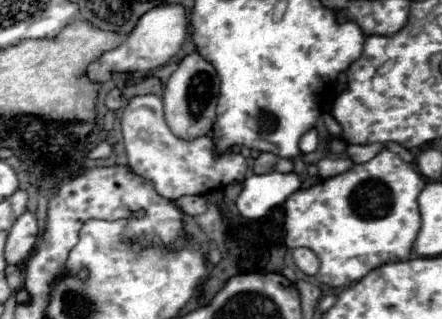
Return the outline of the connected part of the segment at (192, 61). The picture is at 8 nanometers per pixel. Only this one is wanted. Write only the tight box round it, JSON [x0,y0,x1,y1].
[163,52,219,140]

